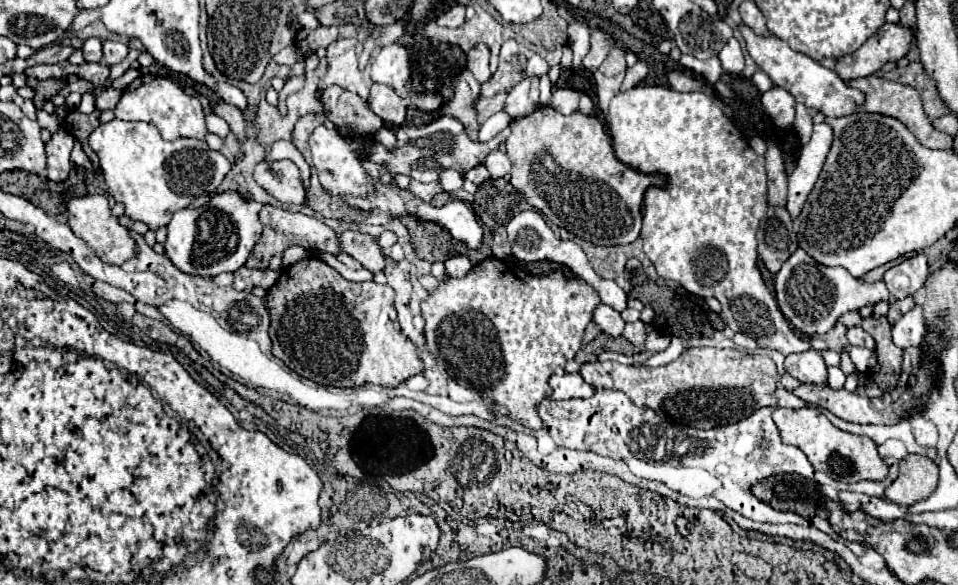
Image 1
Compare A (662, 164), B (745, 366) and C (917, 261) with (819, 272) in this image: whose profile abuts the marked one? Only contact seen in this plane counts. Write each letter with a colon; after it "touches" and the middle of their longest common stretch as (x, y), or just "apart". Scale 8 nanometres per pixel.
A: touches (779, 307)
B: apart
C: touches (887, 287)

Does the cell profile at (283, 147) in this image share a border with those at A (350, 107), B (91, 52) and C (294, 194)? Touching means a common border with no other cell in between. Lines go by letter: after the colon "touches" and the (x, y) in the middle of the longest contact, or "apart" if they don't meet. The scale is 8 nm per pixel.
A: apart
B: apart
C: touches (290, 161)

